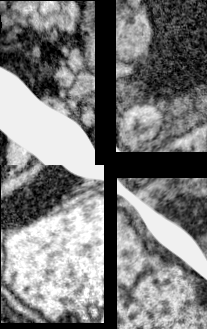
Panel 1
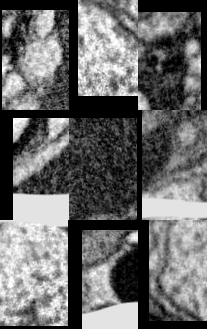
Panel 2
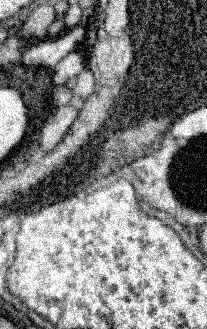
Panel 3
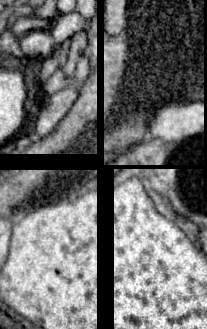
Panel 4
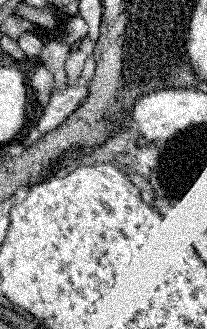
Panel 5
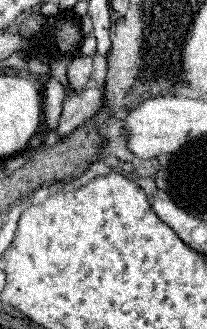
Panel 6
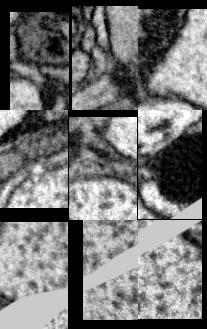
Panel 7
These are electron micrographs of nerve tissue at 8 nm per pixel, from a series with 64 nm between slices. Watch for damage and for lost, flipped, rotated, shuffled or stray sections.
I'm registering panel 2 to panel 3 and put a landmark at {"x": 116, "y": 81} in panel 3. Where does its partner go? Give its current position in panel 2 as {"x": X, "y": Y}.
{"x": 46, "y": 76}

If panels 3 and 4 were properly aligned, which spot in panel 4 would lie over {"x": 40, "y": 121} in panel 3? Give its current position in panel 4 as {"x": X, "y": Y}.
{"x": 33, "y": 110}

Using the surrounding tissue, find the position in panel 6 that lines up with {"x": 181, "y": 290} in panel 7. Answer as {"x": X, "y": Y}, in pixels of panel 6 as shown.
{"x": 180, "y": 292}

